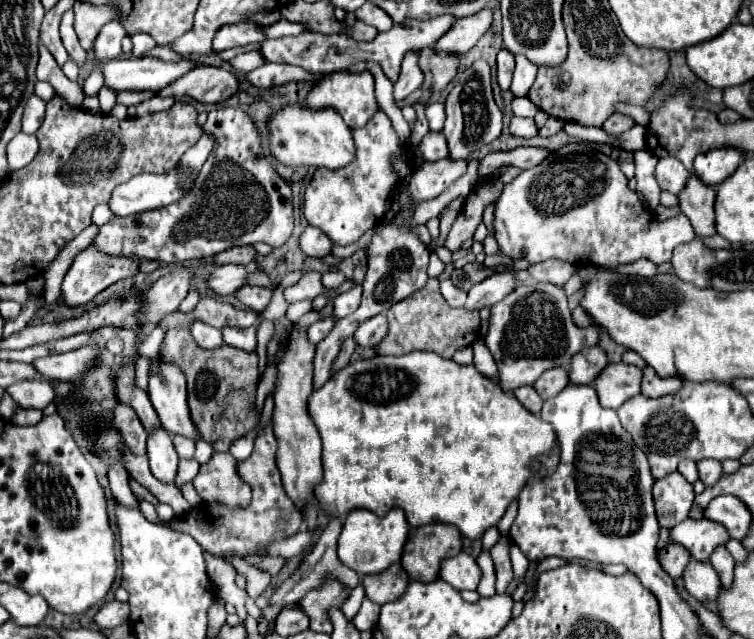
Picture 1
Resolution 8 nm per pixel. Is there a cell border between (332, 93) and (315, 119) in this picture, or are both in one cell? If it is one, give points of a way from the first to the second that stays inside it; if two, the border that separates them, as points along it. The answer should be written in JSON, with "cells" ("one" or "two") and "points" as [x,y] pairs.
{"cells":"two","points":[[306,106],[312,110],[333,108],[352,130]]}

